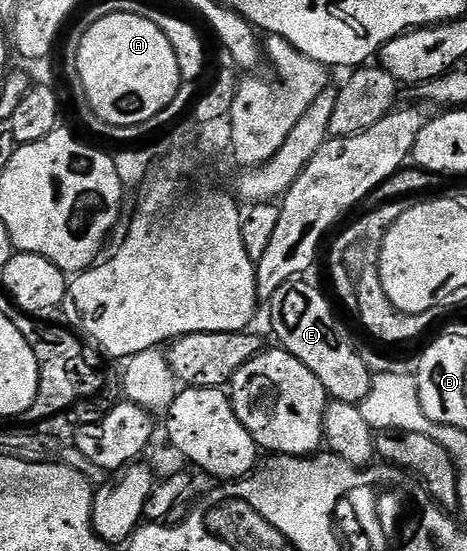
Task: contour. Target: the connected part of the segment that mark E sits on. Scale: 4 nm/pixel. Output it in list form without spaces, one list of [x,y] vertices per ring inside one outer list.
[[[307,278],[292,279],[270,300],[272,307],[272,331],[283,350],[289,351],[322,385],[337,403],[359,405],[370,393],[374,374],[366,360],[360,356],[352,335],[336,320],[328,299]]]

